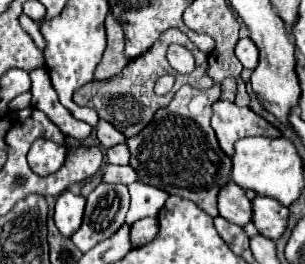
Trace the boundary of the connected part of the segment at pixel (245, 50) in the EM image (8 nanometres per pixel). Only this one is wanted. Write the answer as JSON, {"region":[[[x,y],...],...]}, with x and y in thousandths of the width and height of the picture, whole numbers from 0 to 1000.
{"region":[[[793,144],[774,167],[774,220],[793,235],[800,258],[833,265],[846,250],[846,182],[820,144]]]}

